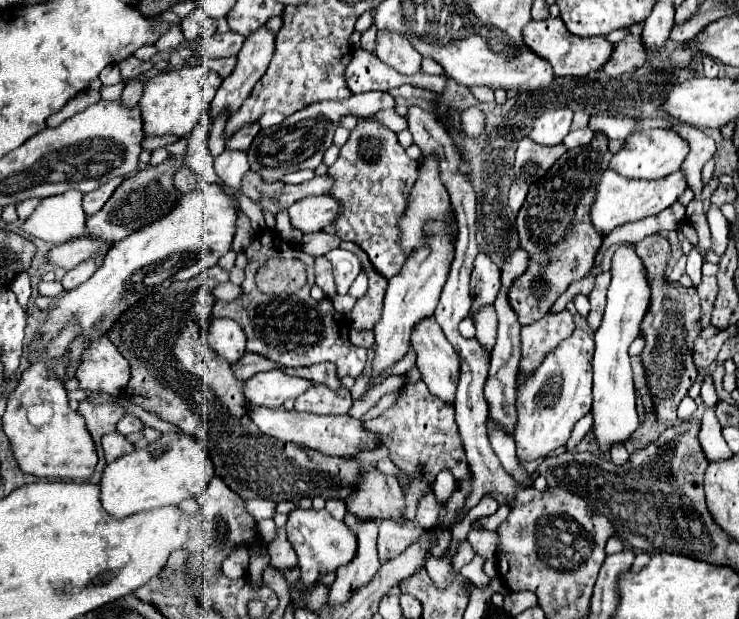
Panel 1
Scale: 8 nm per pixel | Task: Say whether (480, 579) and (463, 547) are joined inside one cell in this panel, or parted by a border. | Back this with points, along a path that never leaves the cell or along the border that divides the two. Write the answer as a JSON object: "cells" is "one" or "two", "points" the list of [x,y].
{"cells":"two","points":[[459,573],[459,571],[466,564],[469,564],[474,559],[475,554]]}

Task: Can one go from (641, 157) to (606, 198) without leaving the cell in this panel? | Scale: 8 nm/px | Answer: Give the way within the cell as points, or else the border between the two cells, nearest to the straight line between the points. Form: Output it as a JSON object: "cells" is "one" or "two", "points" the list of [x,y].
{"cells":"two","points":[[607,170],[613,170],[616,174],[621,174],[624,178],[629,179],[661,180],[680,169]]}

